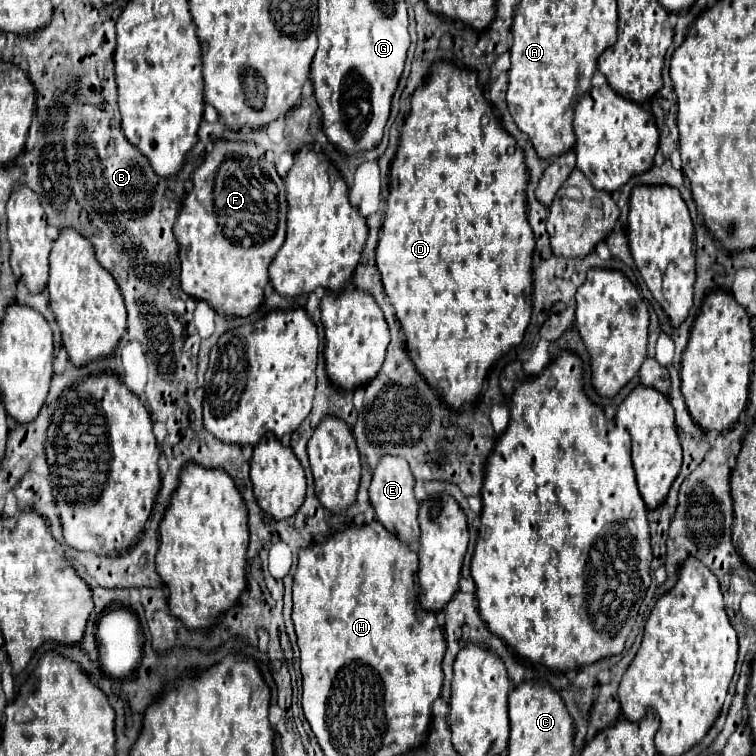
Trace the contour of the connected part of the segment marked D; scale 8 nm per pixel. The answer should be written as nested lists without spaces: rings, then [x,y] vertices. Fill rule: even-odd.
[[[435,62],[425,84],[413,92],[411,112],[407,114],[405,124],[401,128],[399,148],[391,164],[391,186],[389,186],[389,196],[387,196],[383,232],[377,244],[377,268],[381,272],[385,292],[393,308],[397,310],[397,318],[405,332],[407,352],[417,372],[443,396],[443,400],[453,410],[477,400],[489,366],[499,356],[503,356],[505,352],[509,352],[523,340],[525,328],[531,318],[531,290],[533,290],[531,288],[531,256],[533,256],[535,238],[527,222],[527,198],[525,198],[527,186],[529,186],[529,172],[525,166],[525,154],[517,146],[515,138],[507,130],[503,130],[501,122],[497,120],[497,114],[491,102],[485,98],[485,90],[479,84],[477,74],[473,74],[473,70],[457,68],[451,62]]]

